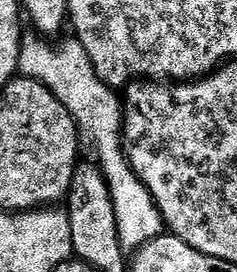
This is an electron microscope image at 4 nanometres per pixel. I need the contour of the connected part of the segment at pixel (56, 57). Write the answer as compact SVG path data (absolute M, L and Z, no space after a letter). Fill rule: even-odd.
M28 31L21 36L20 54L16 64L19 76L29 77L42 83L70 111L80 130L81 138L92 148L95 164L98 166L106 183L110 187L110 199L114 199L114 219L118 219L118 239L125 251L141 249L165 232L164 216L156 205L150 191L138 179L128 161L124 147L124 106L117 90L112 89L94 71L86 47L75 39L64 41L61 45L51 45L35 31Z

